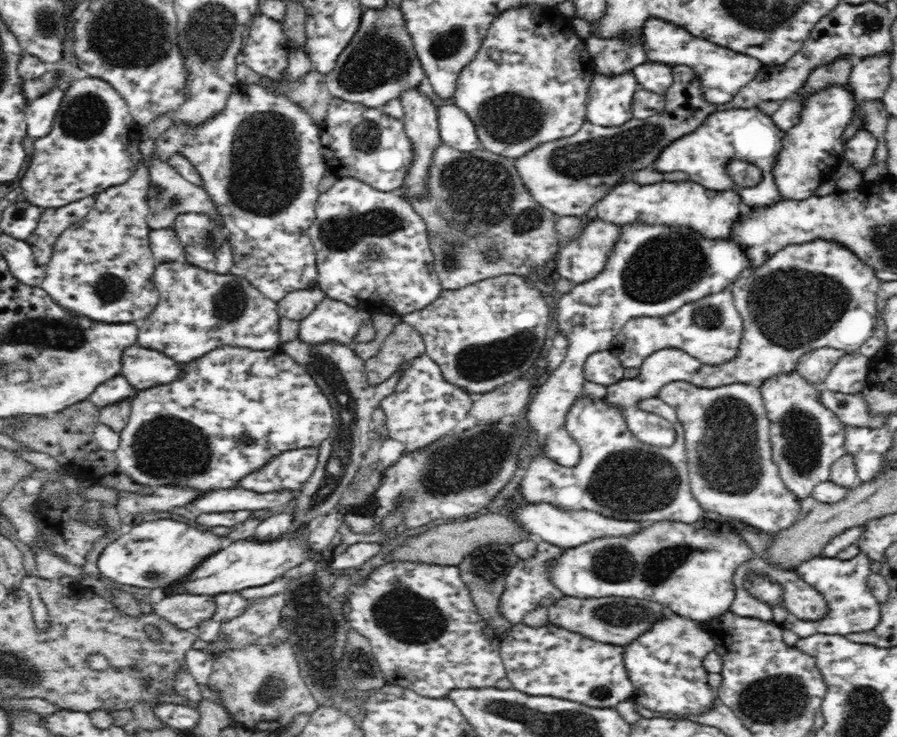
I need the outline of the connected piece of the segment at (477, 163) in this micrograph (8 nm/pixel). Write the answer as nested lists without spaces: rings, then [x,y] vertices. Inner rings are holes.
[[[442,143],[432,152],[428,166],[426,190],[420,196],[405,194],[405,185],[399,194],[408,200],[426,225],[428,246],[434,255],[433,267],[442,290],[460,289],[475,282],[503,274],[526,276],[534,266],[556,258],[560,236],[554,228],[557,216],[539,206],[522,185],[514,166],[514,159],[494,154],[485,149],[460,152]]]

